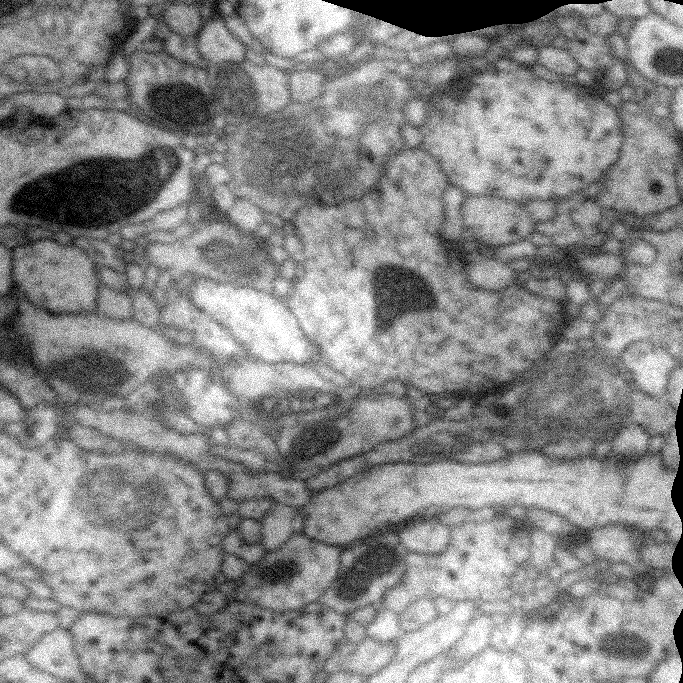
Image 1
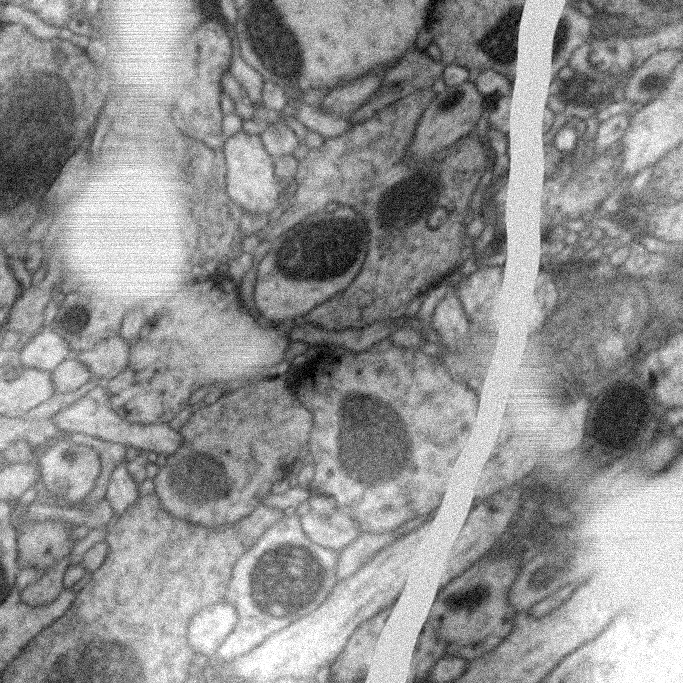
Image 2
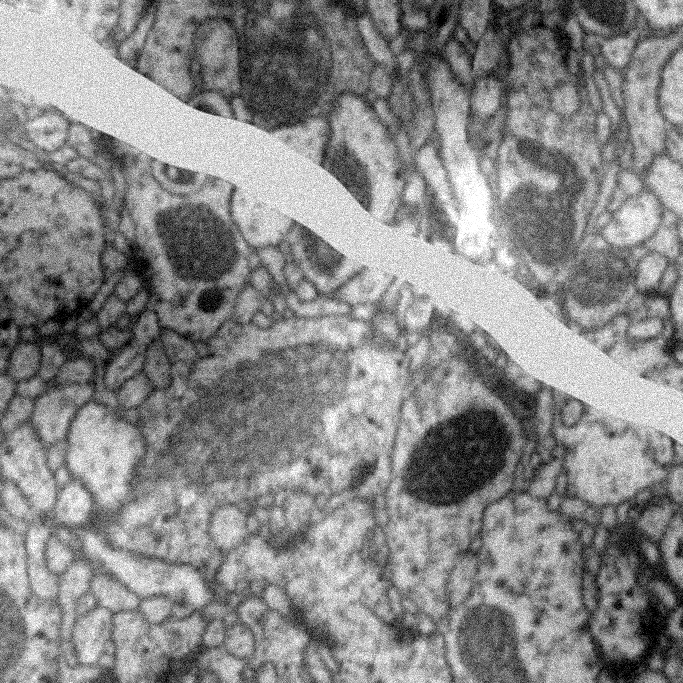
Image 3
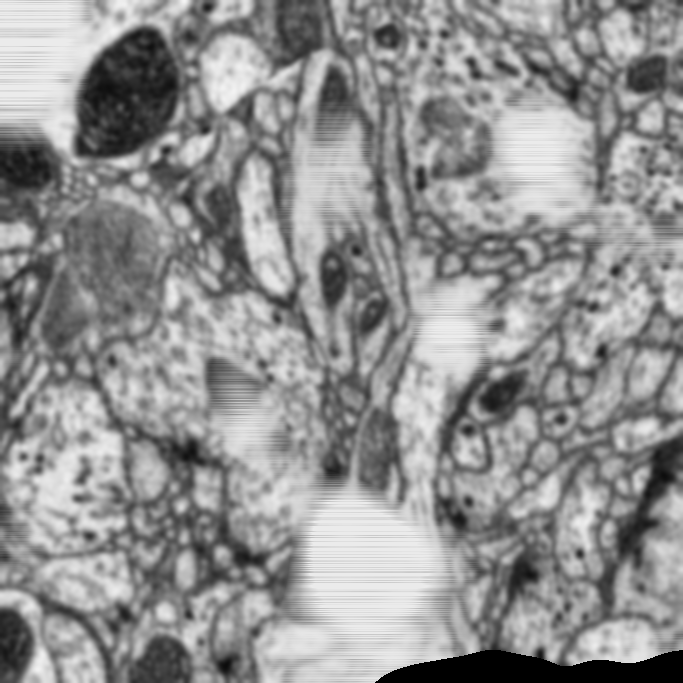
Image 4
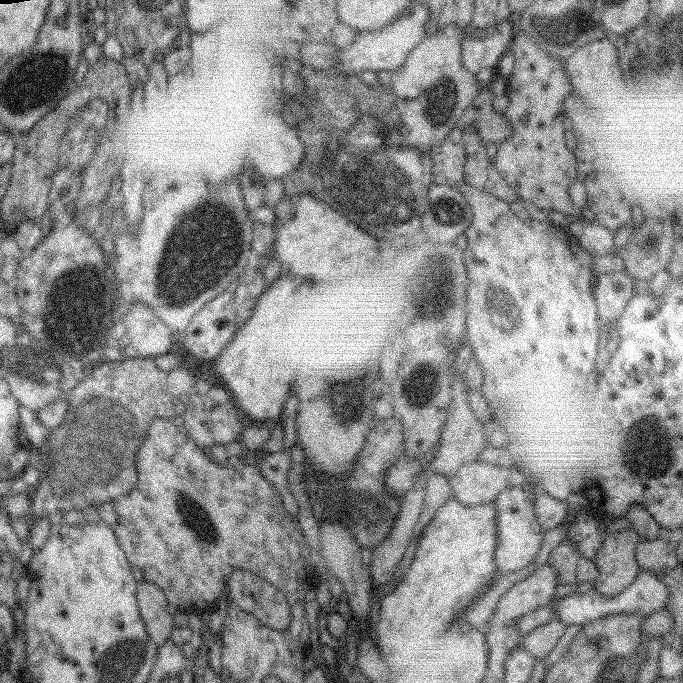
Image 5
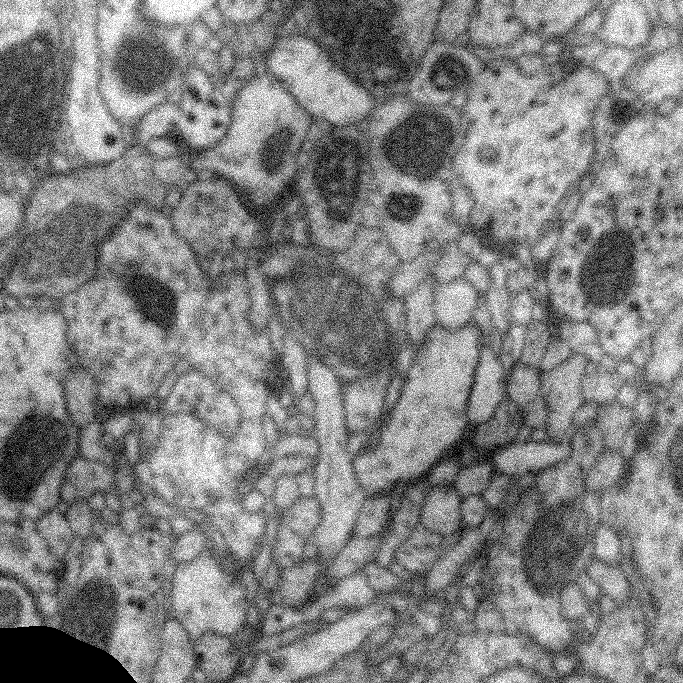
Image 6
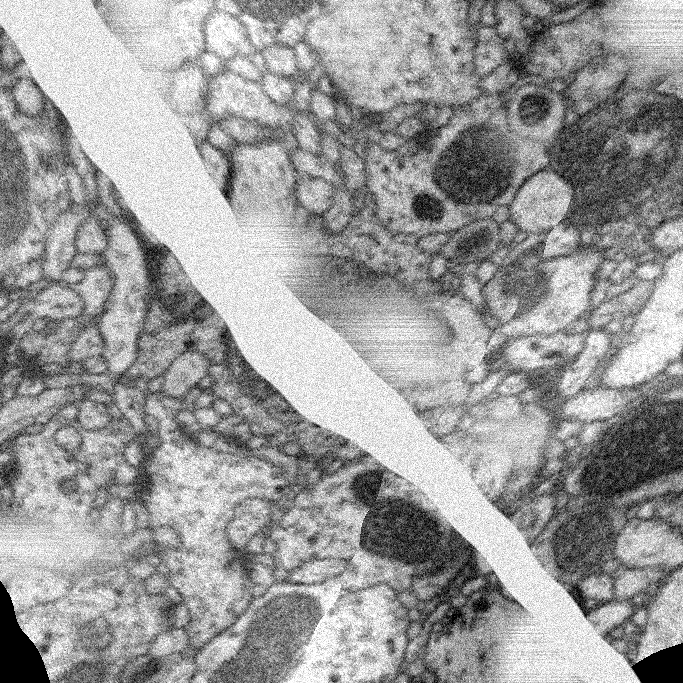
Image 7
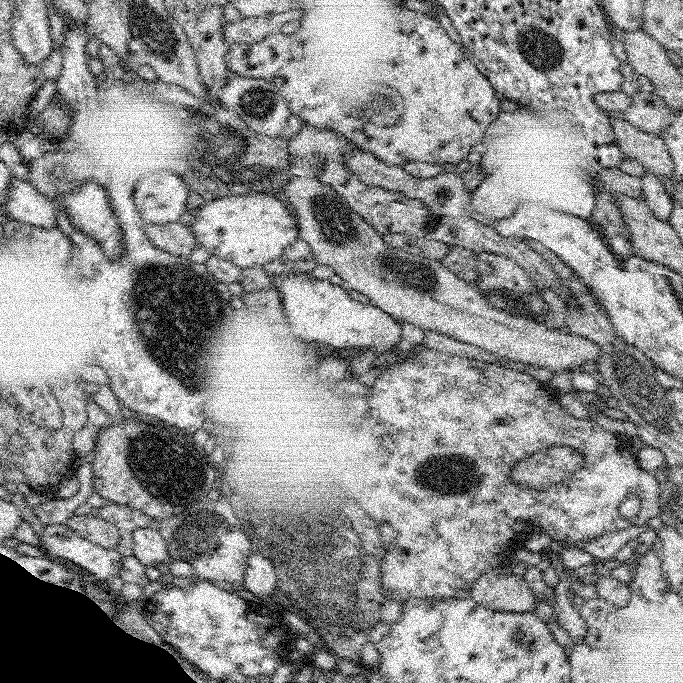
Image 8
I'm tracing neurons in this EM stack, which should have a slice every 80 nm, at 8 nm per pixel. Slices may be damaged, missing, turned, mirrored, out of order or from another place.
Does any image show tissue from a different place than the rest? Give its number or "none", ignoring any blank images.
2

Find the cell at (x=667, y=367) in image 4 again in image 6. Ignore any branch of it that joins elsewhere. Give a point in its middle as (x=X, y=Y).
(x=602, y=388)

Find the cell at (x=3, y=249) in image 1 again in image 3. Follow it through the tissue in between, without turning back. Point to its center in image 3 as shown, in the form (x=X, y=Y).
(x=382, y=4)

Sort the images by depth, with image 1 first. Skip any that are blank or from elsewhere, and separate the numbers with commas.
1, 4, 8, 5, 6, 7, 3

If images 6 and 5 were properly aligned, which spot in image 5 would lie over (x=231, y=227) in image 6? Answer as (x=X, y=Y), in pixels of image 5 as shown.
(x=234, y=433)

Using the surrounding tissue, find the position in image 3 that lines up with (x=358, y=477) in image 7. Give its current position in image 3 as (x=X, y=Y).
(x=400, y=488)

